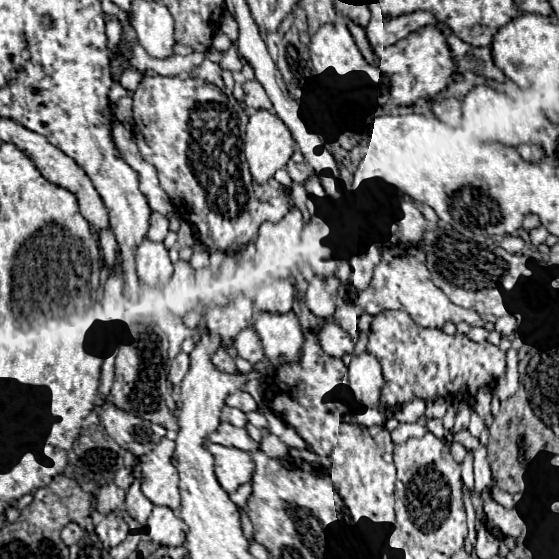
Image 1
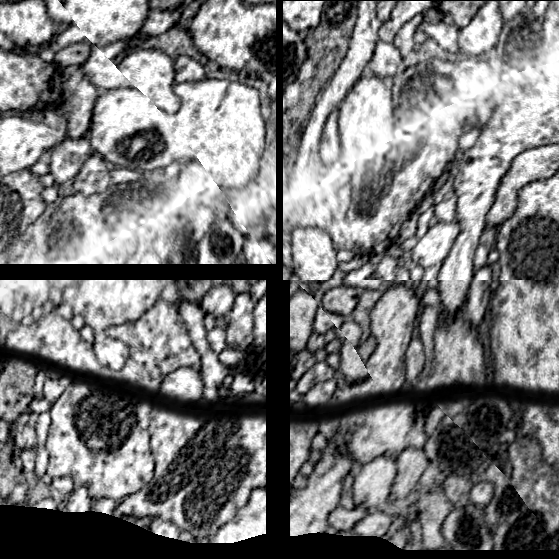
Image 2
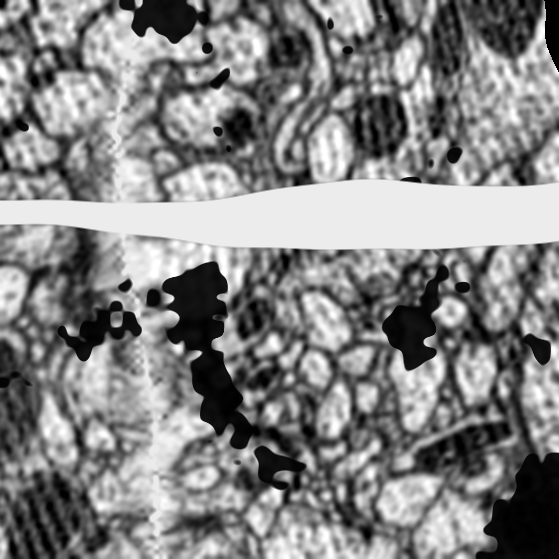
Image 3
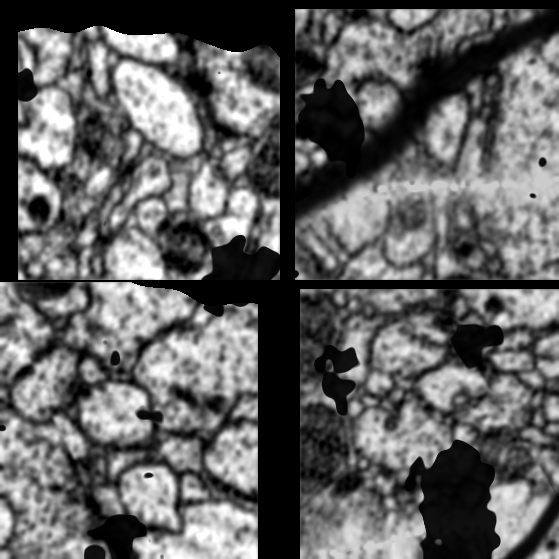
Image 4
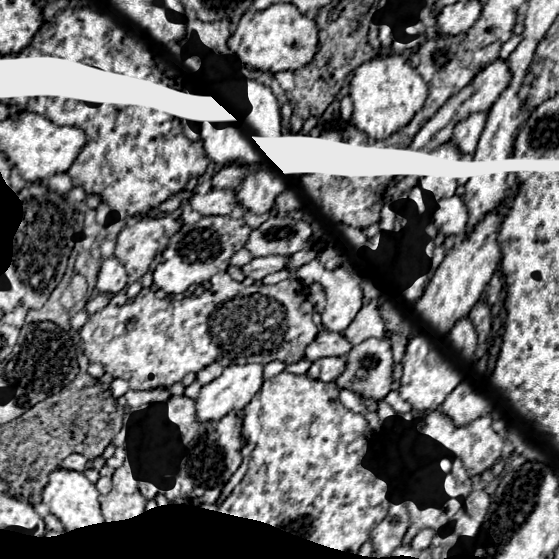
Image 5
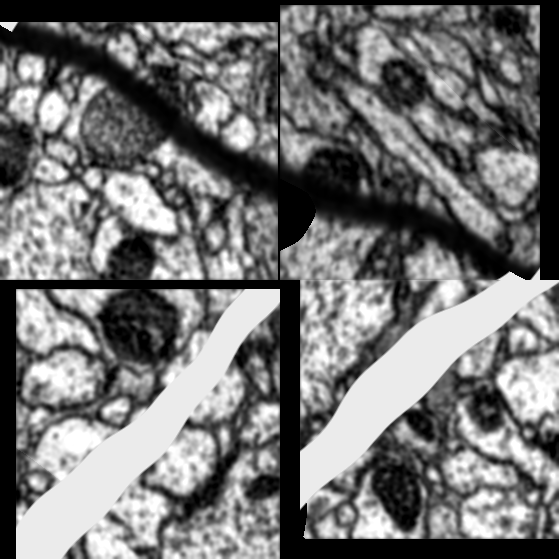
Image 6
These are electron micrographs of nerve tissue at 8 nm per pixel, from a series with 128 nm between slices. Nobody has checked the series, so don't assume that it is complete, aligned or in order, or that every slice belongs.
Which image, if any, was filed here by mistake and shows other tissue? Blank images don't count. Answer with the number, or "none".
none

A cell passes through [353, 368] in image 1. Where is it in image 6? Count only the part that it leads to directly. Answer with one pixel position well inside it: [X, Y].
[132, 194]

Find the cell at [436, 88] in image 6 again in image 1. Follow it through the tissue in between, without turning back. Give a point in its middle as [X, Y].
[154, 25]

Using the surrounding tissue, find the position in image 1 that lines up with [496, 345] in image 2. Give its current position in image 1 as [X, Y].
[104, 365]

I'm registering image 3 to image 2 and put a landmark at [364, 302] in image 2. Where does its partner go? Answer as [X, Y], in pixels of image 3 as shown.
[382, 355]

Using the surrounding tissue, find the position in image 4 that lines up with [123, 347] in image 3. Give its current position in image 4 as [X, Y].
[432, 317]

